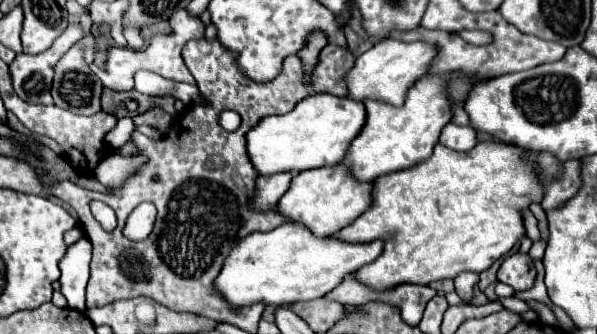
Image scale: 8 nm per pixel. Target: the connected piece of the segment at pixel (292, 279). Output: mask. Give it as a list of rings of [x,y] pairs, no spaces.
[[[287,222],[271,232],[253,232],[243,238],[227,256],[215,288],[231,306],[265,302],[273,306],[315,300],[329,294],[339,282],[373,262],[383,252],[383,242],[351,244],[339,238],[319,238],[299,222]]]

